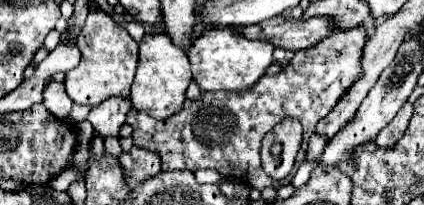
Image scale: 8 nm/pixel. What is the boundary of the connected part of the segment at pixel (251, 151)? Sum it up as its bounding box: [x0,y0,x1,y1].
[126,25,368,189]

